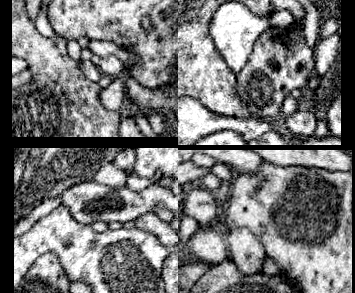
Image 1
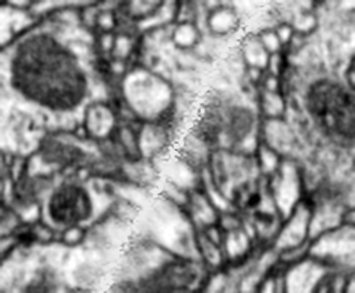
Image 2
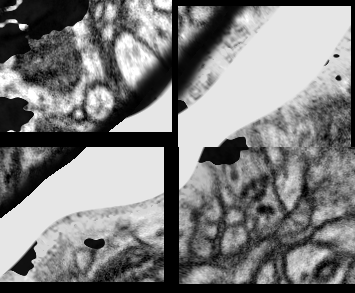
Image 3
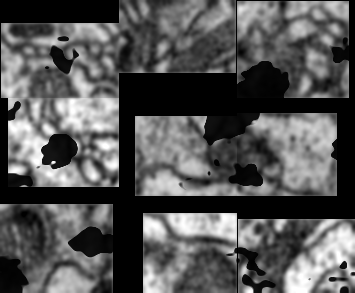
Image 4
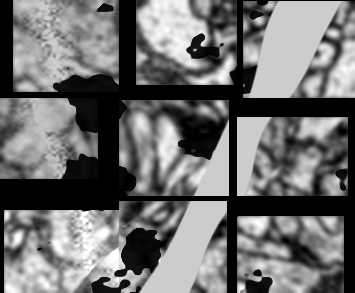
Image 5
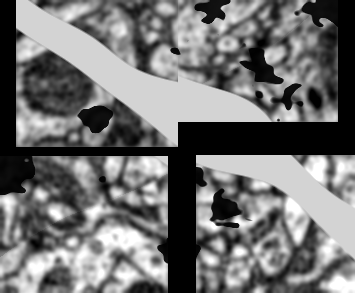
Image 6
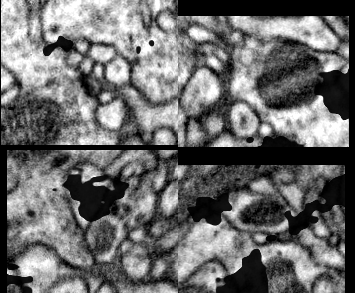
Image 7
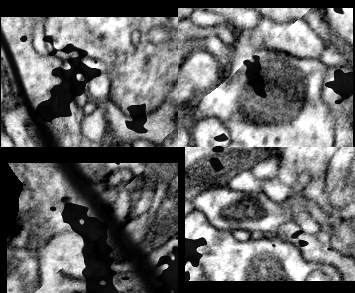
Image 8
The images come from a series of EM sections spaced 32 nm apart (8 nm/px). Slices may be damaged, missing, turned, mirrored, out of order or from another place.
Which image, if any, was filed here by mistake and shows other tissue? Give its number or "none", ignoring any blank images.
5

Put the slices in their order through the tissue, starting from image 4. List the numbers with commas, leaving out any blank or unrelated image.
4, 1, 8, 7, 6, 3, 2

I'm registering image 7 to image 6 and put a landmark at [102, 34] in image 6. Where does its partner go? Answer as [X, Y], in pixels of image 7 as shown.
[262, 57]

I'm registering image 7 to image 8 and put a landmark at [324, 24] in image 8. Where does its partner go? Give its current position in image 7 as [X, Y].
[338, 20]

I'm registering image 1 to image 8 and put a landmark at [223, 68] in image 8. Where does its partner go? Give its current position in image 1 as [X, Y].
[223, 205]

